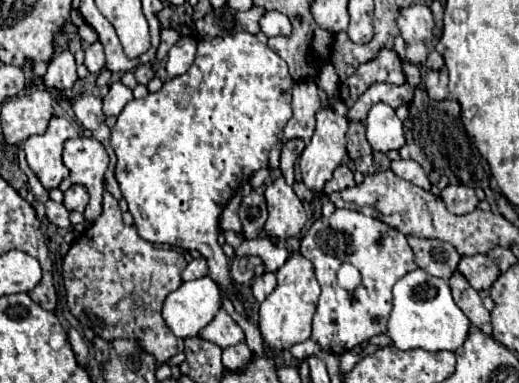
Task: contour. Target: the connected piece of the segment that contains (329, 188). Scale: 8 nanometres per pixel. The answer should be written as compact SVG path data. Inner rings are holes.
M340 165L336 167L332 179L324 185L324 193L332 193L332 191L340 191L340 189L346 189L346 187L354 187L356 181L354 181L354 175L352 171L346 167L346 165Z

